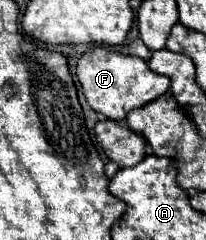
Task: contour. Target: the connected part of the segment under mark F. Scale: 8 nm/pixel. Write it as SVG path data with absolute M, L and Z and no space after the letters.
M94 46L86 54L82 54L76 66L76 76L92 110L116 122L124 120L130 110L160 98L170 88L170 80L166 76L150 72L148 64L142 58L124 56L120 52L114 52L110 46Z

